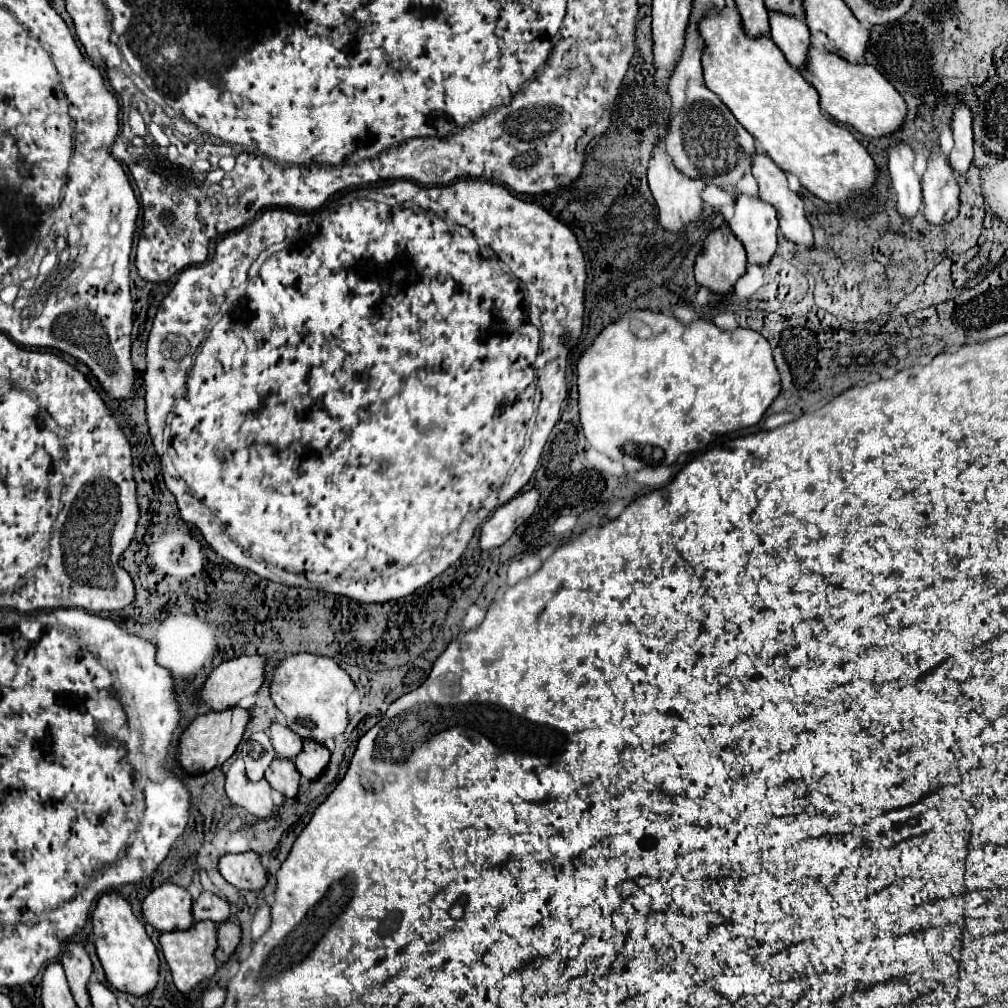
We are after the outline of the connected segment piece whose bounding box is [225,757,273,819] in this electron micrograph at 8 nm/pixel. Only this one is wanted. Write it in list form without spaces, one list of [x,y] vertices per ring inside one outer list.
[[[241,757],[233,761],[227,771],[225,791],[231,803],[245,809],[249,815],[257,819],[267,819],[269,815],[273,815],[273,799],[271,799],[269,783],[265,779],[261,783],[249,781]]]

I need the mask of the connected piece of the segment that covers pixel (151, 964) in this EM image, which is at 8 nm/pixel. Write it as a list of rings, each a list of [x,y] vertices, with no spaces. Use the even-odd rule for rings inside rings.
[[[105,893],[97,901],[91,919],[93,919],[97,955],[107,981],[117,991],[125,991],[133,997],[143,997],[151,993],[159,979],[159,955],[157,955],[157,947],[153,945],[153,941],[145,931],[145,925],[133,915],[131,905],[119,893]]]

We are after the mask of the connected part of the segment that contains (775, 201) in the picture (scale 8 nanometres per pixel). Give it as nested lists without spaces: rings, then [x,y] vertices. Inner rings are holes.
[[[757,153],[755,159],[753,159],[753,177],[755,177],[757,183],[759,183],[759,197],[761,197],[765,203],[769,203],[769,205],[773,205],[773,207],[777,209],[779,233],[781,233],[785,239],[789,239],[789,241],[793,241],[793,243],[797,243],[797,245],[813,247],[813,245],[815,245],[815,243],[813,243],[813,227],[811,227],[811,223],[809,223],[809,219],[807,219],[805,211],[803,211],[803,201],[801,201],[801,197],[789,189],[785,173],[783,173],[767,155]]]

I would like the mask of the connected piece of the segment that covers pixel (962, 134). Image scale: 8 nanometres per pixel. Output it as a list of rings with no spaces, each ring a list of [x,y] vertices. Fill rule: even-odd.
[[[957,105],[953,115],[953,137],[955,147],[951,151],[949,165],[955,173],[963,175],[973,163],[973,131],[971,131],[971,113],[967,107]]]

